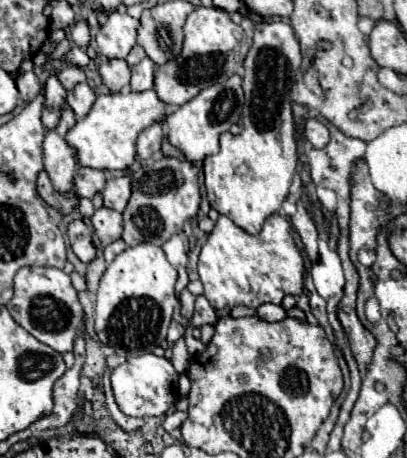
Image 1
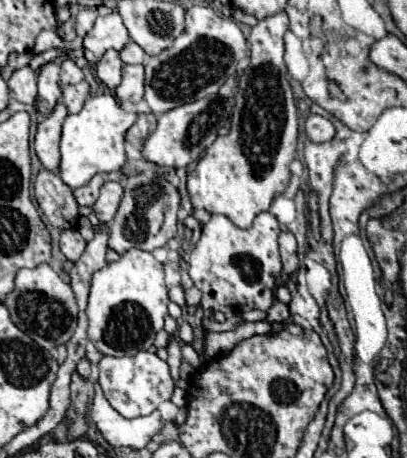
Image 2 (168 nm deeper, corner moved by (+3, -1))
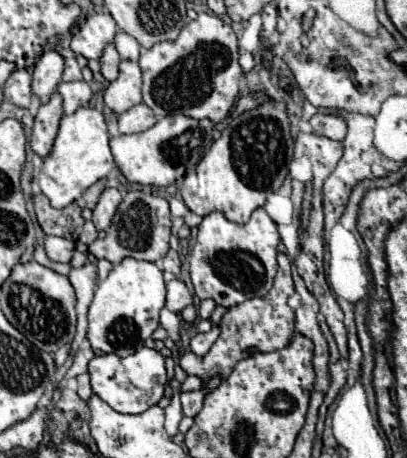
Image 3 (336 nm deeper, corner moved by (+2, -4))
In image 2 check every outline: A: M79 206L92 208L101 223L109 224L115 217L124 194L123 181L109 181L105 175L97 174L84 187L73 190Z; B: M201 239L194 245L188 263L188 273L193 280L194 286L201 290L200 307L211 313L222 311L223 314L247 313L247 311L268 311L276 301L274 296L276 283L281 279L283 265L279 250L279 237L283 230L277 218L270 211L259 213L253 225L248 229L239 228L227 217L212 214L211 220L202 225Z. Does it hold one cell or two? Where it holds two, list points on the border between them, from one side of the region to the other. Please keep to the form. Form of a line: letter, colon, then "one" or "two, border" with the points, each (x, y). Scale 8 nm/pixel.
A: two, border (105, 178), (99, 193), (92, 207)
B: one

